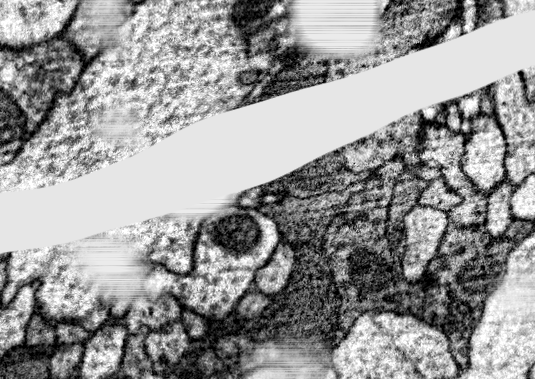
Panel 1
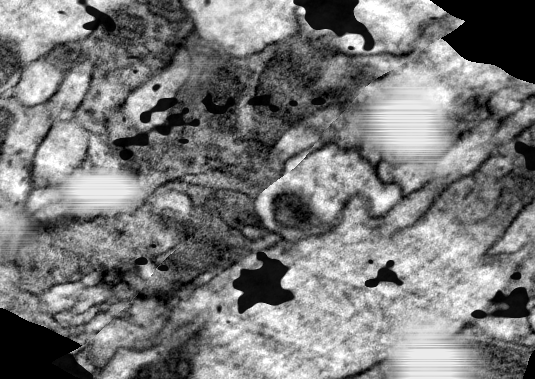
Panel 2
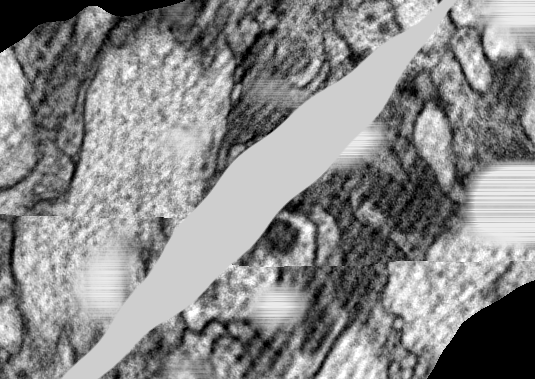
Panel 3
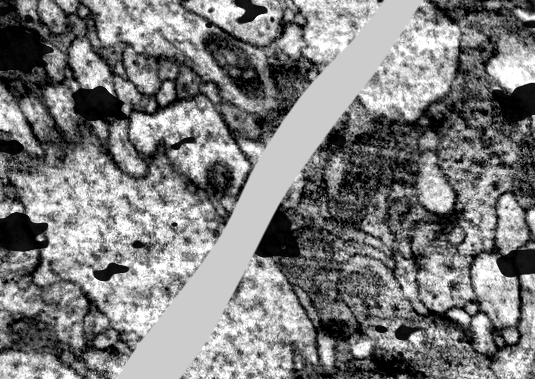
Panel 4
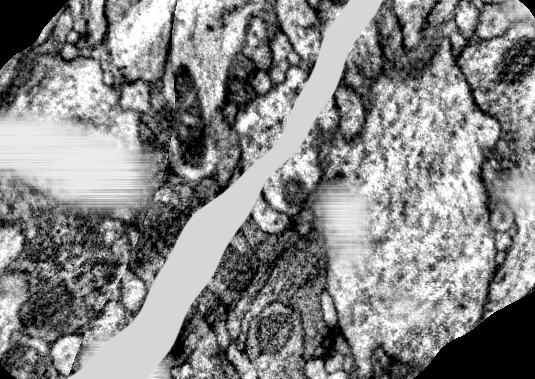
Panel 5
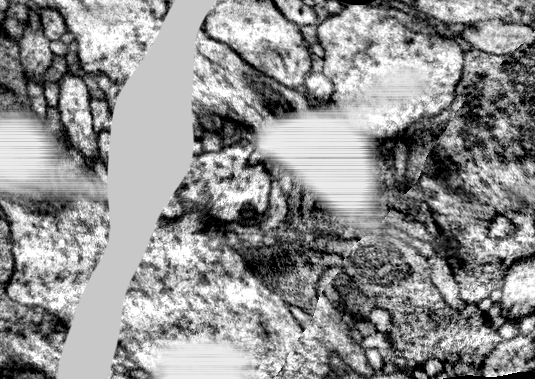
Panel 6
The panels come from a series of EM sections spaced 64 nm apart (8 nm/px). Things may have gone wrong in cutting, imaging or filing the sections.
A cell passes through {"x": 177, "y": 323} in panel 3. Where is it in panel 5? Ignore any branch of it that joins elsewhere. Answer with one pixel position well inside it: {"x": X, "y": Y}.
{"x": 353, "y": 115}

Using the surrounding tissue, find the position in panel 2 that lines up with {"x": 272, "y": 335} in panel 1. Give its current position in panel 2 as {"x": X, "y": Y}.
{"x": 335, "y": 77}

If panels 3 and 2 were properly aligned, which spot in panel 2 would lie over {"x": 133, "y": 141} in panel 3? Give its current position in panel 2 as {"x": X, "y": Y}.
{"x": 300, "y": 338}

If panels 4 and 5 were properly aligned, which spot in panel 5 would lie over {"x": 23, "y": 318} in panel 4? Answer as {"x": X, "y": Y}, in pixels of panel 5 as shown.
{"x": 534, "y": 156}

